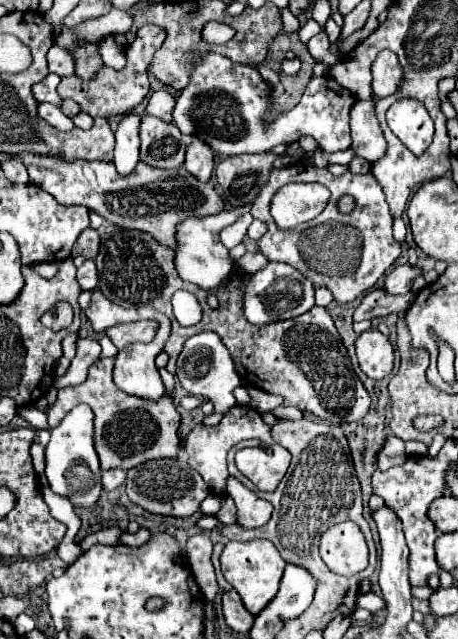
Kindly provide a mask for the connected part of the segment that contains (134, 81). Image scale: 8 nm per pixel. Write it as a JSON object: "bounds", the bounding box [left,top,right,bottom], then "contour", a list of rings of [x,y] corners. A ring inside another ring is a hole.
{"bounds":[57,24,165,118],"contour":[[[145,24],[139,32],[137,32],[137,38],[133,44],[129,44],[125,48],[125,56],[127,56],[127,66],[123,72],[115,72],[111,68],[101,68],[101,72],[97,74],[95,80],[91,82],[83,82],[75,76],[69,76],[69,78],[61,78],[61,84],[57,88],[59,96],[61,98],[71,98],[75,100],[79,106],[81,106],[81,112],[93,116],[93,118],[117,118],[117,116],[123,116],[125,112],[131,112],[149,92],[149,80],[147,80],[147,68],[151,64],[151,58],[153,54],[159,50],[159,46],[163,44],[165,40],[165,34],[163,34],[163,28],[159,26],[151,26],[151,24]]]}

